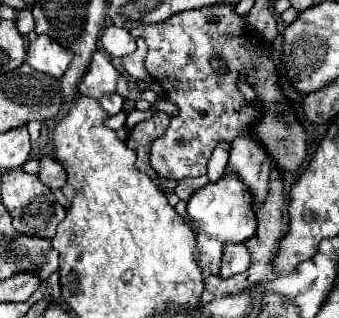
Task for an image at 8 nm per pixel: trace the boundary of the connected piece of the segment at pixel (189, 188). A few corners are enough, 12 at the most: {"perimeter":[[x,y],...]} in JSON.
{"perimeter":[[209,177],[177,181],[177,197],[189,197],[209,183]]}

